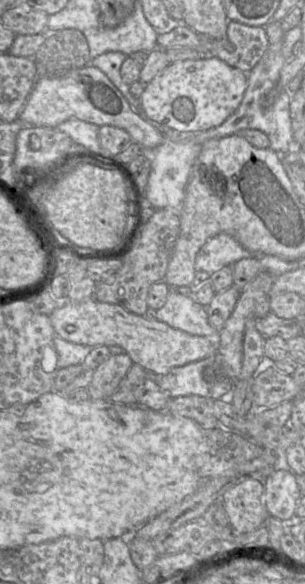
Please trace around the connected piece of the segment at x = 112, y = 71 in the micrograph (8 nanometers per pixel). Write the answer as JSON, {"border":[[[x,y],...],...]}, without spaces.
{"border":[[[109,51],[99,55],[91,61],[91,65],[100,69],[110,81],[119,89],[123,96],[129,102],[131,108],[141,118],[147,121],[149,124],[157,124],[157,122],[151,120],[145,114],[140,99],[136,99],[129,90],[129,85],[126,84],[120,74],[120,68],[122,63],[127,59],[127,55],[117,51]]]}

